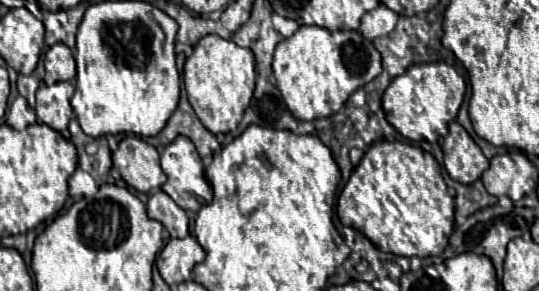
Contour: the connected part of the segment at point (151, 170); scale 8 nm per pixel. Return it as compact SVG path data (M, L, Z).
M127 135L113 152L113 168L139 192L149 194L165 184L167 176L159 166L159 152L136 135Z

